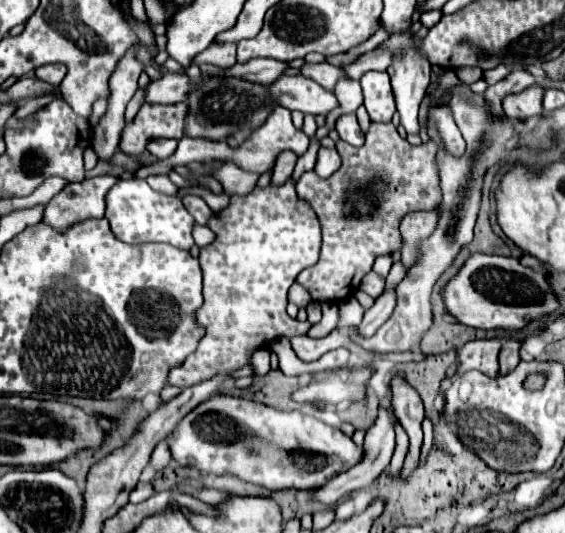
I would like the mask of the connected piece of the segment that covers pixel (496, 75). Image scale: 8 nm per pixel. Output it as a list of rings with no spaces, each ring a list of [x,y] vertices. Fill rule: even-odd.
[[[499,64],[499,66],[495,66],[495,68],[487,70],[487,72],[483,72],[483,80],[485,80],[487,84],[495,84],[495,82],[503,80],[507,74],[509,74],[509,68],[503,66],[503,64]]]

